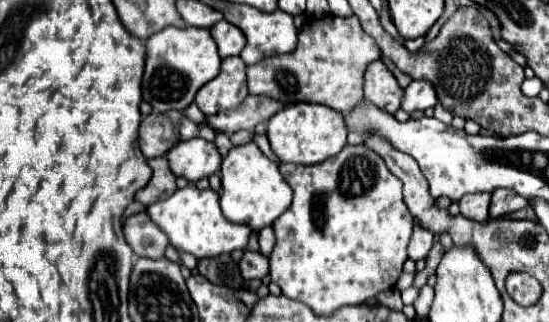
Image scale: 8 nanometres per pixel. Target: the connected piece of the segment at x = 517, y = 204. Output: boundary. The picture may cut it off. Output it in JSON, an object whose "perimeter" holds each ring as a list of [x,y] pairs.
{"perimeter":[[[499,188],[491,194],[491,204],[489,204],[489,218],[501,218],[509,212],[521,210],[527,206],[527,200],[521,198],[519,194],[511,189]]]}

